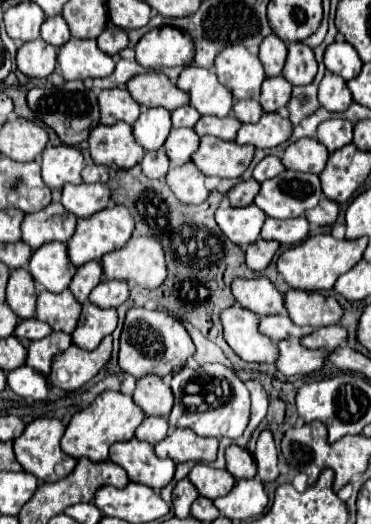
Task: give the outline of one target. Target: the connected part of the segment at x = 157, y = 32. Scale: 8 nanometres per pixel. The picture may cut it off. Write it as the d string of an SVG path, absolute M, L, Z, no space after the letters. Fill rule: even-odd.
M154 28L136 44L136 60L150 70L188 66L194 58L192 38L178 28Z

